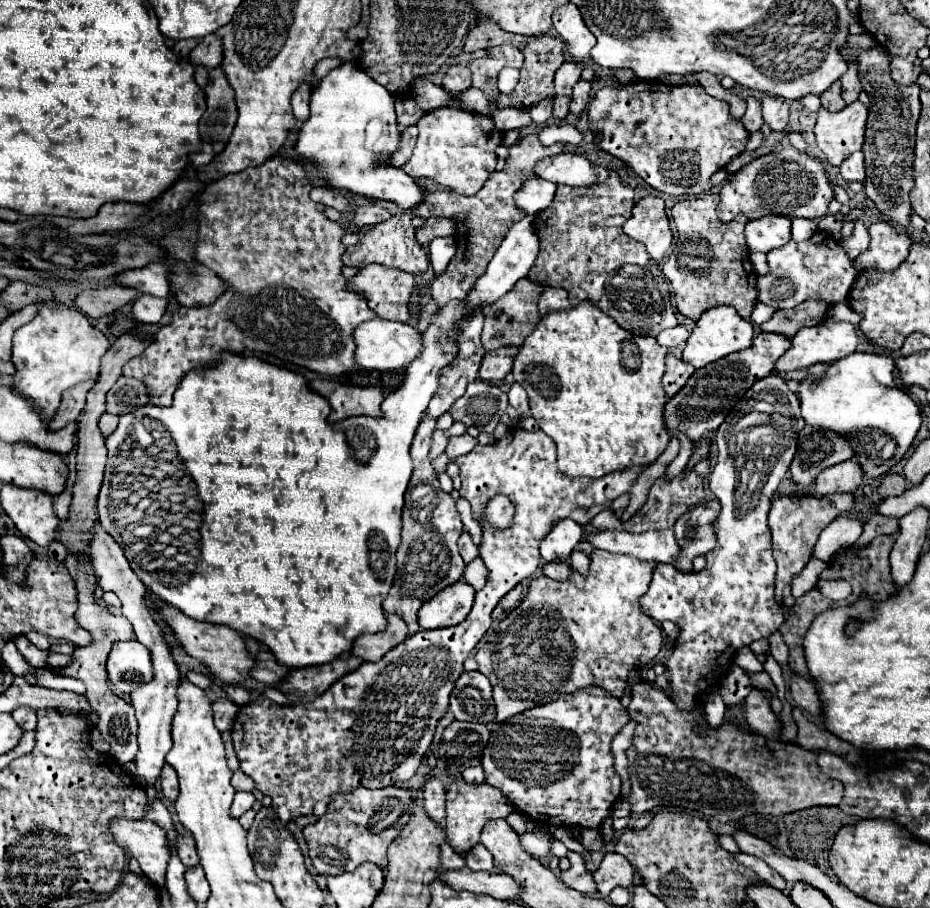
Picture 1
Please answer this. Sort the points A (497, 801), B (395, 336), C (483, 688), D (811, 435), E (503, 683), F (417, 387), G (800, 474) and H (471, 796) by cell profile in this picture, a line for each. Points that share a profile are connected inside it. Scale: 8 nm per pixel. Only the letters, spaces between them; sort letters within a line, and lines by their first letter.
A H
B
C
D G
E
F

